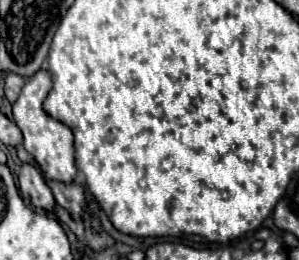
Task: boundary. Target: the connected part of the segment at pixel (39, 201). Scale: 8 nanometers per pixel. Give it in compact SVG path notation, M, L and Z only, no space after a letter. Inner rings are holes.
M22 165L22 173L20 173L18 181L20 181L20 193L30 205L44 209L44 211L54 211L54 207L56 207L54 195L50 191L50 187L44 183L42 173L36 167Z

